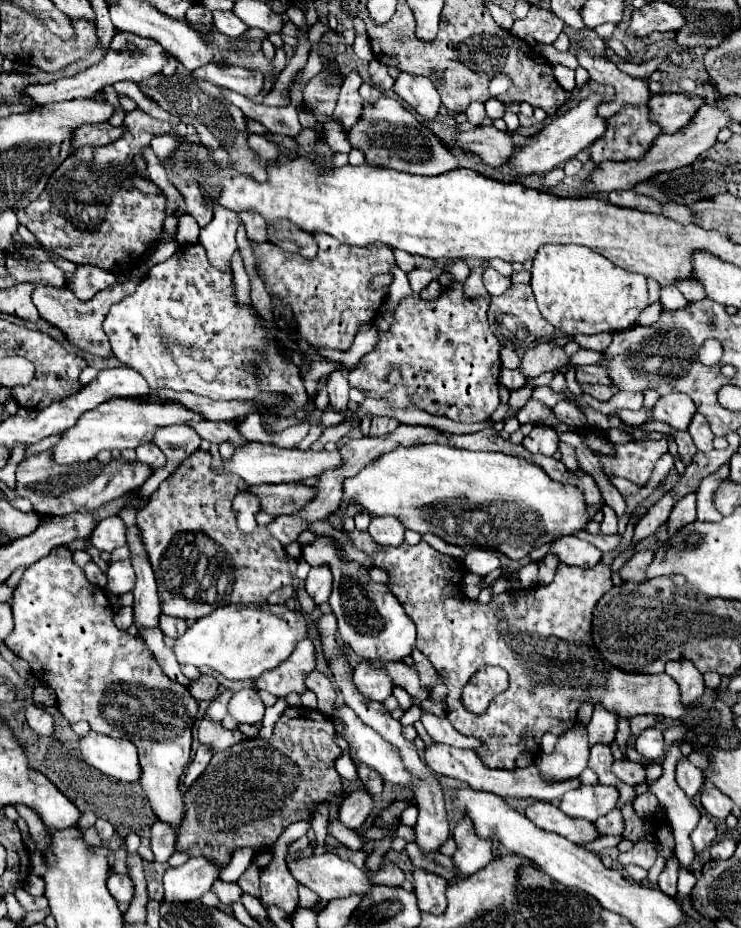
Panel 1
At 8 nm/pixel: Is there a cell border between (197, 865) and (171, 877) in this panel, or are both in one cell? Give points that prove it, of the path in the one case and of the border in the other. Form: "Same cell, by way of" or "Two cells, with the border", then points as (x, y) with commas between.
Same cell, by way of (184, 872)

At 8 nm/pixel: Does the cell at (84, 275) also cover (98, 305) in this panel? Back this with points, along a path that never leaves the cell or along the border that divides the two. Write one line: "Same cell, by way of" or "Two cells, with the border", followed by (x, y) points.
Two cells, with the border (66, 285), (75, 293), (79, 300), (87, 301), (91, 300), (93, 296), (98, 295), (99, 292), (106, 291), (107, 288), (112, 288), (119, 282)

